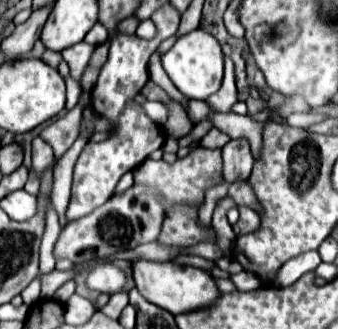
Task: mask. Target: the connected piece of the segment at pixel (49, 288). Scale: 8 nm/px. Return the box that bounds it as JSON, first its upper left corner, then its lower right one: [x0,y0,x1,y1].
[40,269,76,299]

